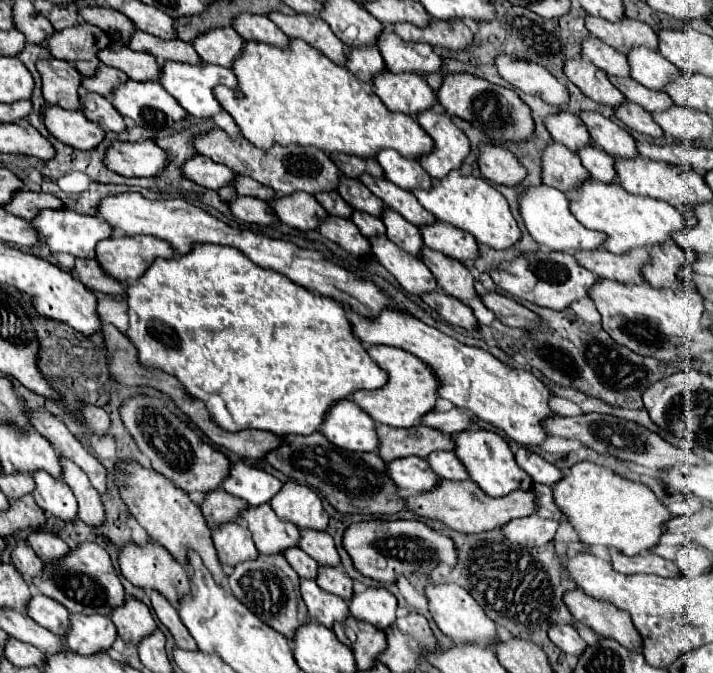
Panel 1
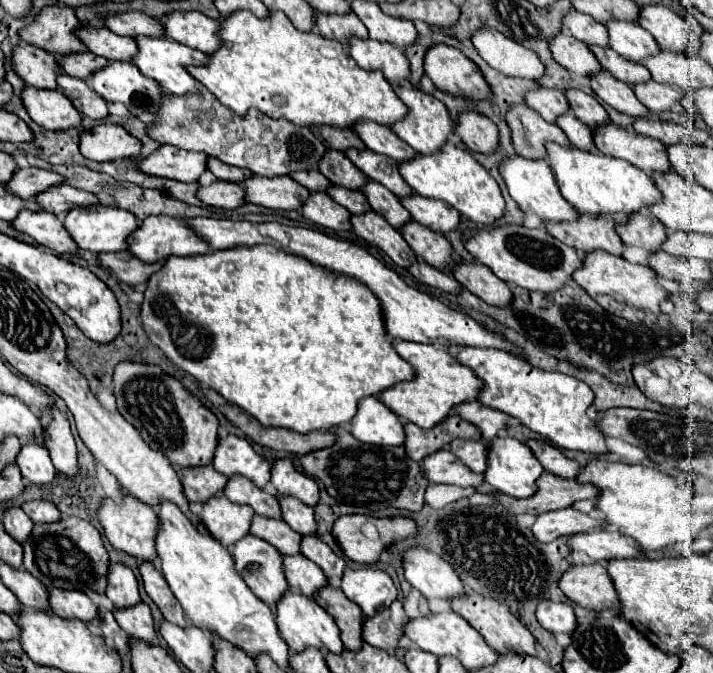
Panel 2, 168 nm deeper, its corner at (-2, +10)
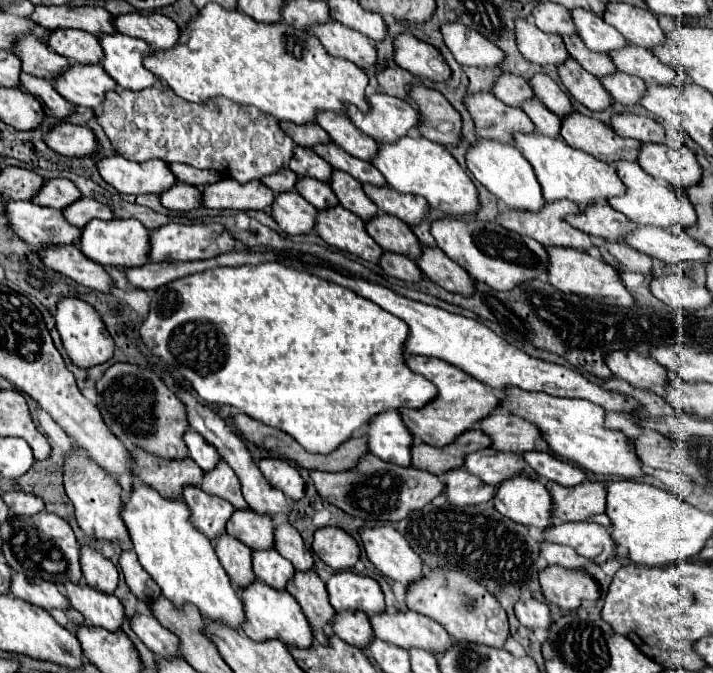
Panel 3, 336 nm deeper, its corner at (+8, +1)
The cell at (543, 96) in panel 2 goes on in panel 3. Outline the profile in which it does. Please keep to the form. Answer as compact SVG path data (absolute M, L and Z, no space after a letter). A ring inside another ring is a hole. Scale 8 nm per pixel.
M506 72L496 80L492 92L494 92L494 96L498 96L504 104L514 106L514 108L520 108L524 102L536 98L532 86L530 86L526 80L518 78L518 76L514 76L514 74L506 74Z

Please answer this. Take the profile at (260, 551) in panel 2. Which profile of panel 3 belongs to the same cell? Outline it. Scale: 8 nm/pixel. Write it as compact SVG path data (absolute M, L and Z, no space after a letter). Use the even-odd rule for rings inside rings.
M228 534L216 538L216 554L238 590L244 590L256 580L256 574L252 570L252 550L236 538Z

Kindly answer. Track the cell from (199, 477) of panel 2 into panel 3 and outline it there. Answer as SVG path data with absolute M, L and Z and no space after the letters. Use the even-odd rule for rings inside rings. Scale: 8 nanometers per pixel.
M132 450L136 460L134 470L138 478L158 490L164 498L182 498L184 486L200 486L204 470L190 458L184 460L162 460L152 458L142 450Z

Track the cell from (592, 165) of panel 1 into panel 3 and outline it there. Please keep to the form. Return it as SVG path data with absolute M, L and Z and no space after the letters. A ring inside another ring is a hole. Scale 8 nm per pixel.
M538 100L526 102L526 106L524 106L522 110L524 110L524 112L530 116L530 120L534 122L536 132L540 132L540 134L544 134L544 136L548 136L548 138L562 138L562 134L560 134L560 130L562 130L562 120L560 120L556 114L552 114L542 102L538 102Z

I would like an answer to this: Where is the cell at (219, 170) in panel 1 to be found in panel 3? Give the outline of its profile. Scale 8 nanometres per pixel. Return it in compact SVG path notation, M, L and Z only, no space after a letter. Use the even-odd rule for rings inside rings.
M114 156L114 158L102 158L98 162L98 170L100 170L100 176L122 194L162 194L176 184L176 176L170 170L168 162L164 160L150 160L150 162L138 164L122 156Z

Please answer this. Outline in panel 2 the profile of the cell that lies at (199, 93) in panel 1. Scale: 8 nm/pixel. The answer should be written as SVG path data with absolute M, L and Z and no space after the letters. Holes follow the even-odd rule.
M134 37L134 41L138 45L138 53L132 57L132 63L140 69L142 75L160 83L160 87L166 93L184 95L184 93L198 91L198 81L186 71L186 67L188 65L204 65L208 61L206 53L190 49L186 45L180 45L168 37Z

